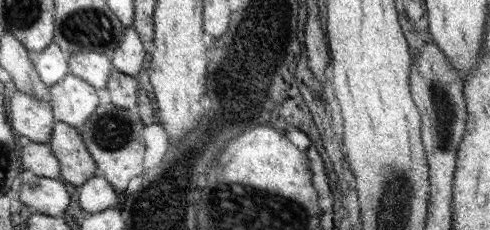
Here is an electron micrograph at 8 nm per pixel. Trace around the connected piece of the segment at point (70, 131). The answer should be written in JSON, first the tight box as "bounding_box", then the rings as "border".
{"bounding_box":[48,121,101,187],"border":[[[56,121],[48,146],[59,160],[60,177],[64,183],[75,187],[84,185],[88,179],[101,175],[101,171],[88,152],[78,129]]]}

